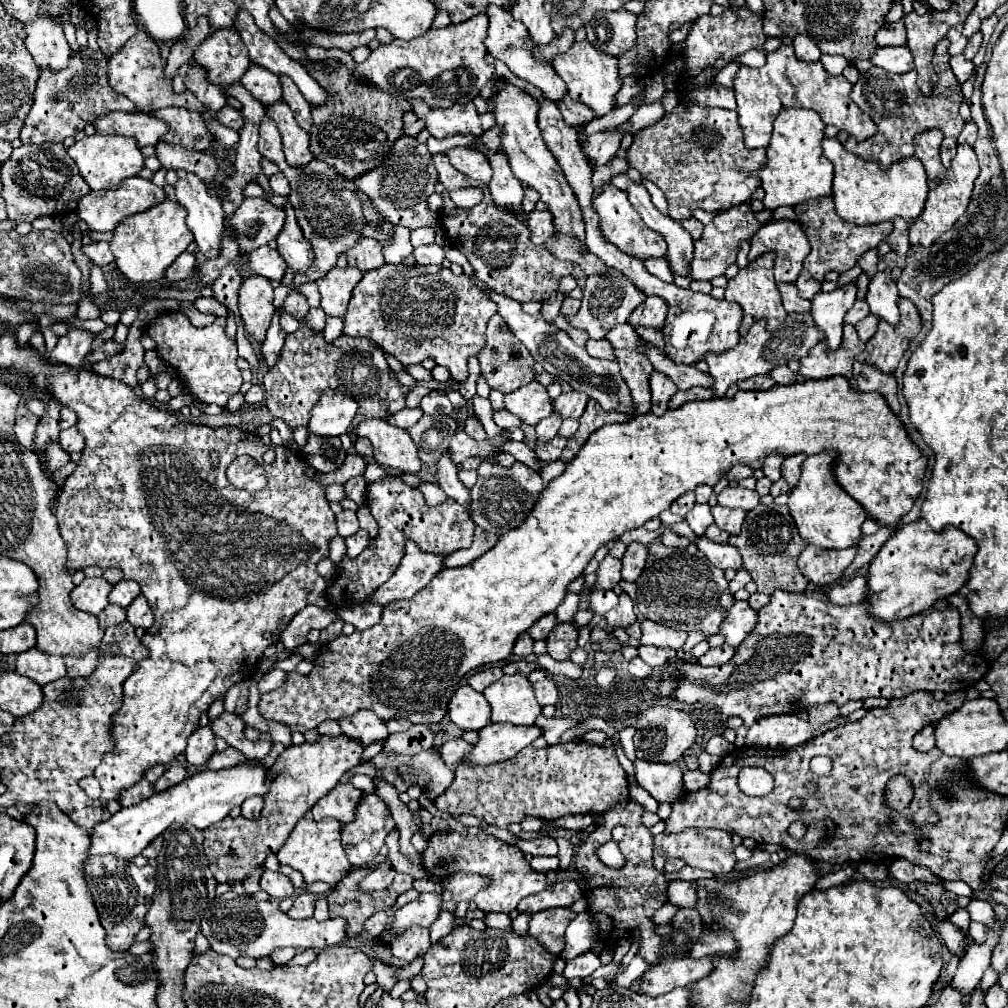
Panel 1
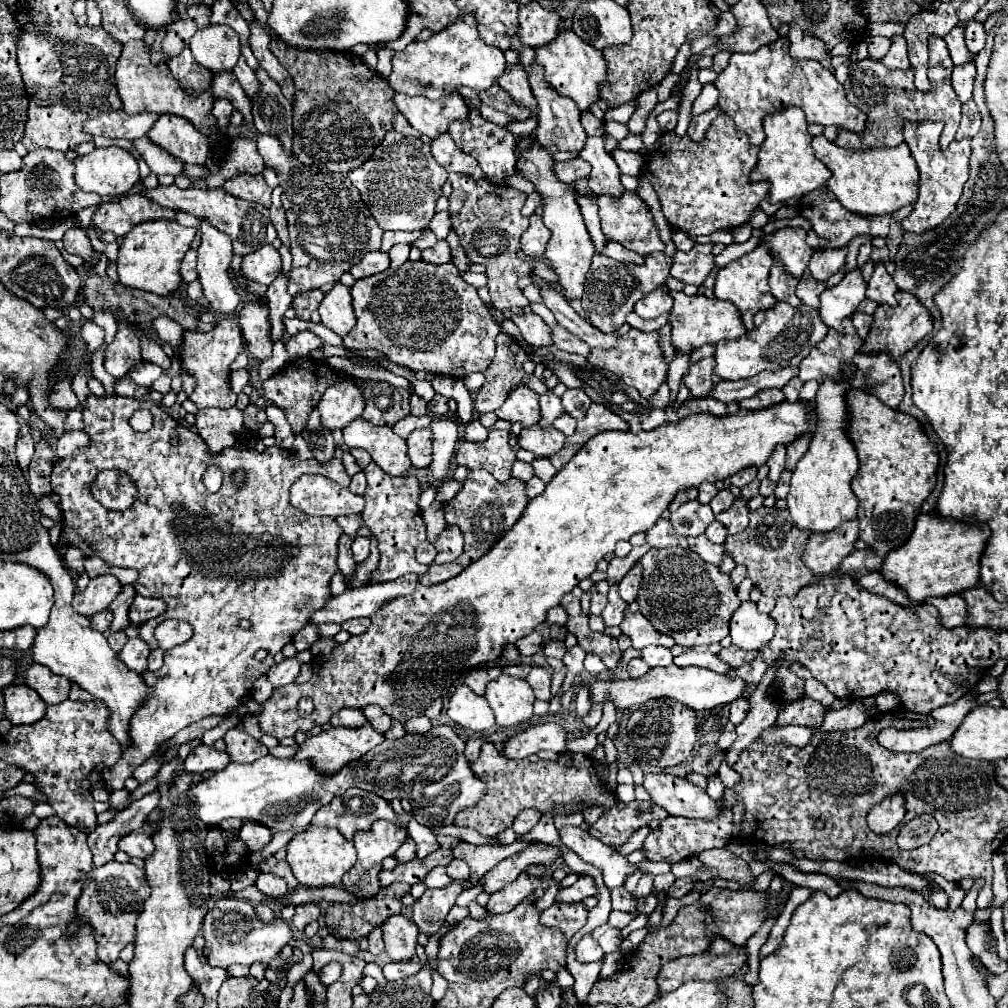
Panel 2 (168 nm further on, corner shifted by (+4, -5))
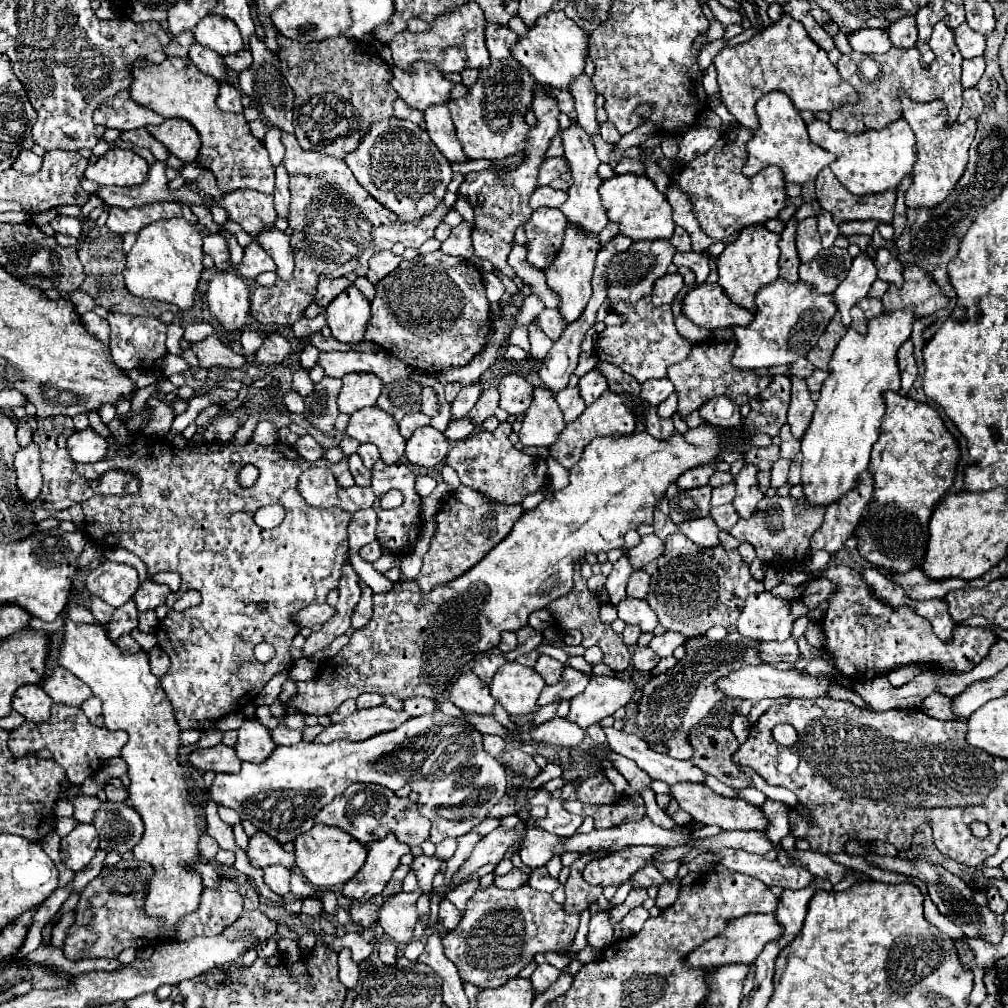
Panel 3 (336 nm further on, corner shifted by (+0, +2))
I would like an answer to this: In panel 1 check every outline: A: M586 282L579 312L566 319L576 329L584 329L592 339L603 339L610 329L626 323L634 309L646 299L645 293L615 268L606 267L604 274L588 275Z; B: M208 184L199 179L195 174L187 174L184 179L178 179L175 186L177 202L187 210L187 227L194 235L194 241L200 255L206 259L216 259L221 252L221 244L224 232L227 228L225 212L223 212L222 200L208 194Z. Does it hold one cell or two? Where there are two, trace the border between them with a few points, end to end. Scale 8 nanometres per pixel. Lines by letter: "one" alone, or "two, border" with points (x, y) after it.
A: one
B: one

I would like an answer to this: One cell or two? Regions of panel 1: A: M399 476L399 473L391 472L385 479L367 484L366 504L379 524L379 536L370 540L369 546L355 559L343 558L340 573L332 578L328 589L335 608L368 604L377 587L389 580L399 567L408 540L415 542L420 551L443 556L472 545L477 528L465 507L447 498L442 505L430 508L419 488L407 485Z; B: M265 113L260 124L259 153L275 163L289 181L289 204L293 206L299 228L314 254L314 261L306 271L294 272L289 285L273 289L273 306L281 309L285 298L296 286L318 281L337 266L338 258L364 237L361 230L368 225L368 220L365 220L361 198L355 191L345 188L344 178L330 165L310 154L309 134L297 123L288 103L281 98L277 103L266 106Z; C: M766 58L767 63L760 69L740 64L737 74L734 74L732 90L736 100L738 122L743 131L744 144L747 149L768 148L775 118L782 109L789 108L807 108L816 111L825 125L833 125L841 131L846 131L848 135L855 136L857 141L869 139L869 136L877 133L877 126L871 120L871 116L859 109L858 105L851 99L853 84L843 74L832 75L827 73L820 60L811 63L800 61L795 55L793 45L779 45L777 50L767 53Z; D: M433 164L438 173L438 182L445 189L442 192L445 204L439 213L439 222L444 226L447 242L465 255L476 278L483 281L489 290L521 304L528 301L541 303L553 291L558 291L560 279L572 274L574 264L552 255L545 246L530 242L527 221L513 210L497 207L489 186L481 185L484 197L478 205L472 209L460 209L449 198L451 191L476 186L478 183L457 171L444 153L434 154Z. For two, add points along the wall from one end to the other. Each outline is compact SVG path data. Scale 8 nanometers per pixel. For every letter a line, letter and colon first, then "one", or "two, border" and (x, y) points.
A: one
B: two, border (266, 113), (276, 124), (281, 137), (282, 151), (290, 165), (303, 165), (313, 159)
C: one
D: one

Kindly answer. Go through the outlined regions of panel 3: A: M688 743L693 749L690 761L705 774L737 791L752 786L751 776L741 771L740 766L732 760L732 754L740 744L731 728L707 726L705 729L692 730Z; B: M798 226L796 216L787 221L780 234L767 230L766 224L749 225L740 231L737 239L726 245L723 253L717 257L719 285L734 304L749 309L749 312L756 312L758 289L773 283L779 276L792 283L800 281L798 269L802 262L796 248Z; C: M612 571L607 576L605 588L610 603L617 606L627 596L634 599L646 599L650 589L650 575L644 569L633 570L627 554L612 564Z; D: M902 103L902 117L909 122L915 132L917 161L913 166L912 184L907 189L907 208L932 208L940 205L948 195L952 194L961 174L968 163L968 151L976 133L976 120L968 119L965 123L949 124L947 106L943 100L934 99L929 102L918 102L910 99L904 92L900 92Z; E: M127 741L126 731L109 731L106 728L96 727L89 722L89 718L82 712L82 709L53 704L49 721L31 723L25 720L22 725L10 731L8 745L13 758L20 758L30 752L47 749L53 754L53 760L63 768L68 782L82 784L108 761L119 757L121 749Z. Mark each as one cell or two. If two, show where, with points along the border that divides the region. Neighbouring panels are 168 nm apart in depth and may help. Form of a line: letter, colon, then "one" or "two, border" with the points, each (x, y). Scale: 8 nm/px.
A: one
B: two, border (780, 234), (777, 242), (779, 249), (777, 261), (779, 275)
C: two, border (634, 570), (630, 574), (625, 588), (625, 592), (628, 595)
D: one
E: one

